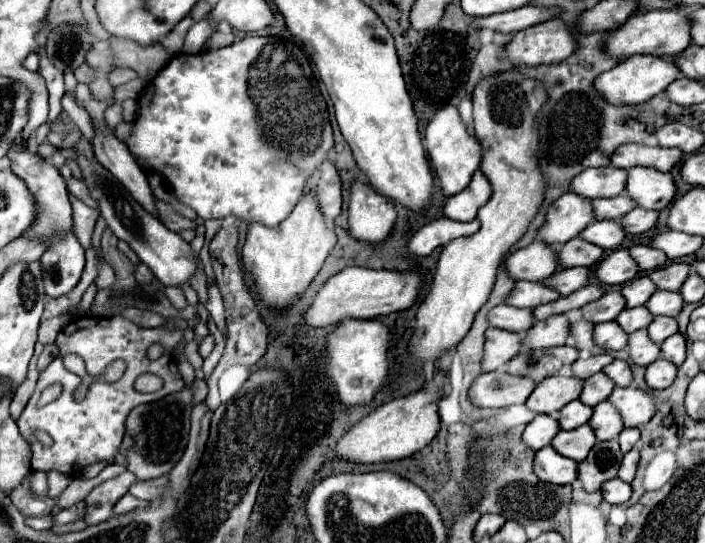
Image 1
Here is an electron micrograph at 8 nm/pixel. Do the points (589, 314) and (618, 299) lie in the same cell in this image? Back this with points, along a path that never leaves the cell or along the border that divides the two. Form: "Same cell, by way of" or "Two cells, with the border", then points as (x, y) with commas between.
Same cell, by way of (593, 310)

